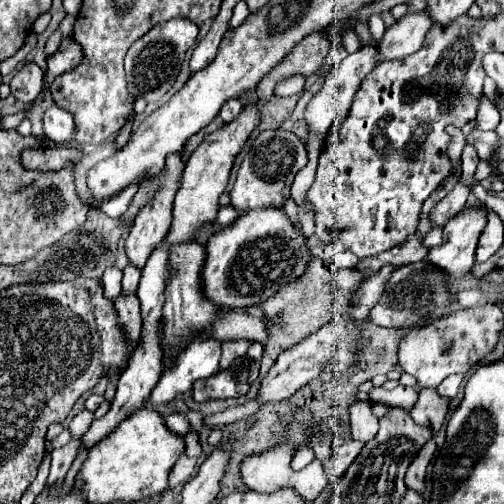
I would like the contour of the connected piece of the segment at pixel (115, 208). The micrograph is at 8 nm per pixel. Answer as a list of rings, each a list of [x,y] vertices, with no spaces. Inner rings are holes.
[[[132,184],[125,188],[118,196],[105,201],[101,205],[101,210],[110,217],[120,217],[127,210],[138,187],[137,184]]]

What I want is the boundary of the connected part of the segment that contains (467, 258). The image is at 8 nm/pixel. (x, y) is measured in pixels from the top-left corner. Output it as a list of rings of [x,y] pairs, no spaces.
[[[484,204],[464,208],[444,226],[444,240],[440,246],[432,248],[426,254],[426,260],[448,274],[448,280],[454,282],[476,262],[476,244],[486,224],[488,208]]]

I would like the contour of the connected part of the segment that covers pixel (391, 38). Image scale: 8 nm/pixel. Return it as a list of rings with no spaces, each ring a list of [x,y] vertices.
[[[418,10],[396,20],[380,42],[380,62],[388,58],[408,56],[422,48],[428,30],[432,28],[432,20],[428,20],[428,12]]]

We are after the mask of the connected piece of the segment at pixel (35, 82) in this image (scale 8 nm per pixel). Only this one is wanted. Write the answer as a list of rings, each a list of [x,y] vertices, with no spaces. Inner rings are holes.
[[[26,62],[12,78],[10,82],[10,90],[12,96],[22,102],[22,104],[30,104],[34,102],[34,98],[40,94],[42,90],[42,76],[44,72],[40,70],[40,66],[36,62]]]

